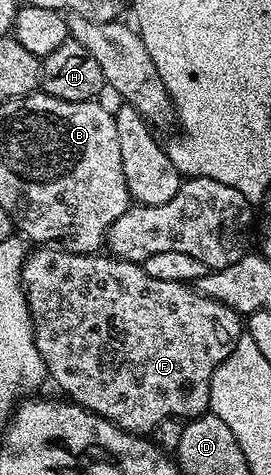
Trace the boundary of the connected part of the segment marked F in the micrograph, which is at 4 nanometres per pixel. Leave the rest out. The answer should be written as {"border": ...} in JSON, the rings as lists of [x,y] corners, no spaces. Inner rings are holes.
{"border":[[[45,244],[26,257],[21,266],[21,285],[25,288],[25,299],[29,305],[29,315],[33,321],[33,335],[35,336],[35,348],[39,348],[39,356],[45,365],[45,373],[62,390],[64,397],[70,402],[79,404],[92,414],[100,418],[111,420],[119,428],[123,428],[132,434],[148,435],[159,420],[168,418],[180,418],[188,420],[197,418],[200,414],[209,410],[209,397],[211,396],[211,380],[215,368],[231,356],[235,344],[243,336],[243,318],[236,310],[227,308],[214,298],[208,298],[206,294],[200,294],[192,285],[171,280],[155,280],[155,276],[147,276],[144,265],[128,262],[127,259],[110,256],[105,252],[91,254],[76,254],[64,248],[58,248],[53,244]]]}

